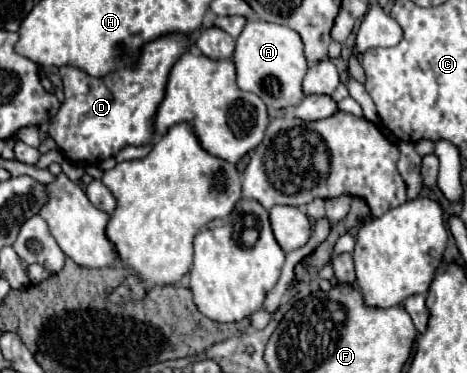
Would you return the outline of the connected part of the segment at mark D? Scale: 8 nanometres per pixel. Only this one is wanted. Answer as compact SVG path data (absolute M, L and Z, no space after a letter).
M167 35L167 37L155 39L143 47L135 69L121 69L101 79L89 77L85 71L79 71L75 67L61 67L59 75L63 79L65 101L49 125L49 137L57 143L57 149L63 153L63 157L67 157L73 163L101 163L109 157L115 157L121 149L129 145L137 147L137 145L149 143L153 137L153 115L163 99L167 75L173 63L179 59L179 55L187 51L187 47L189 47L189 41L183 35Z

